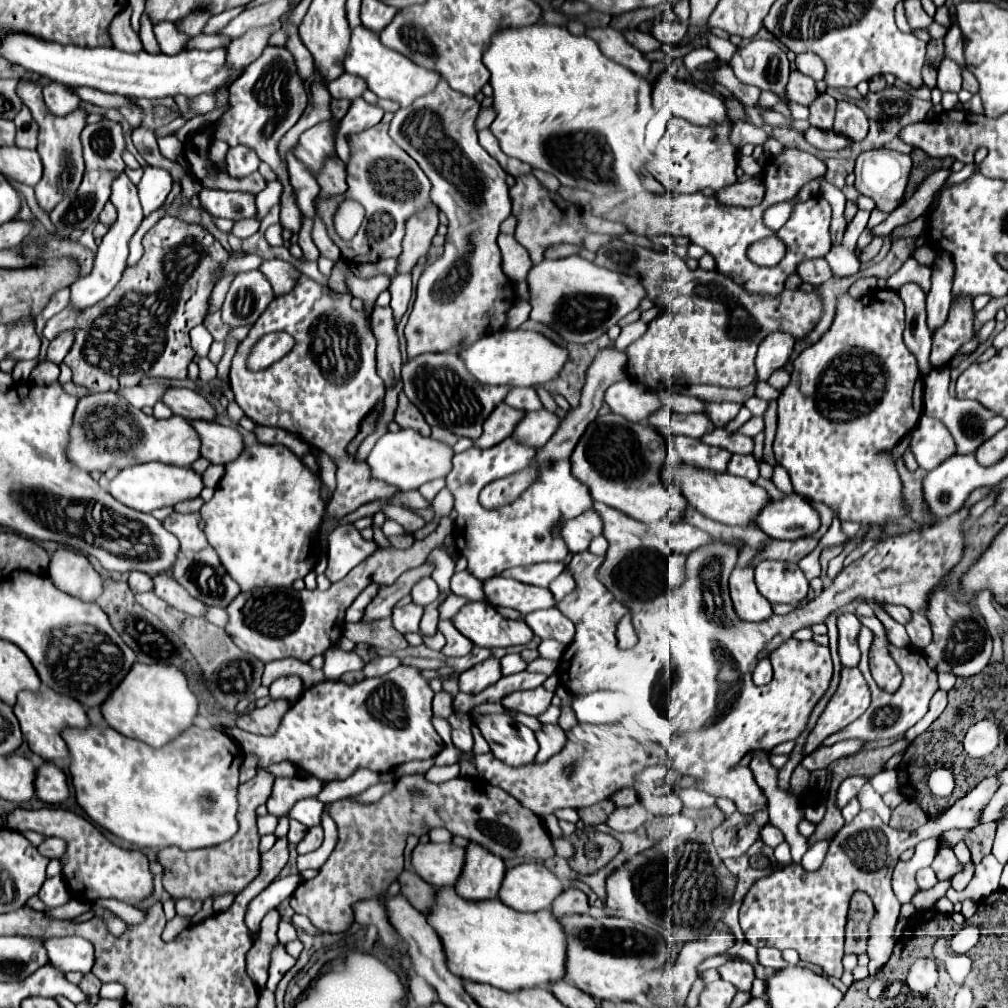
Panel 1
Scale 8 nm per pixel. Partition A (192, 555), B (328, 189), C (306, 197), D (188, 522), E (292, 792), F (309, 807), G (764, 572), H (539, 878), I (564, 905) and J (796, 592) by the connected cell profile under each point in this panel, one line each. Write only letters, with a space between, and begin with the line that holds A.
A D
B
C
E
F
G J
H
I

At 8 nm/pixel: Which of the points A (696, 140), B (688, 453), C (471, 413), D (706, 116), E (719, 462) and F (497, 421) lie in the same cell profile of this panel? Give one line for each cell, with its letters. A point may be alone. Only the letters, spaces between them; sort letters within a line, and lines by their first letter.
A
B E
C
D
F

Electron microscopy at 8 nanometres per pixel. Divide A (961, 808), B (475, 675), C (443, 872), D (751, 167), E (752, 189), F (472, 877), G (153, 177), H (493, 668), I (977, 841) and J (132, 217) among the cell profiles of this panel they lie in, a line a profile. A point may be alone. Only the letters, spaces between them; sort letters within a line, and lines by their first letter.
A
B H
C
D
E
F
G
I
J

